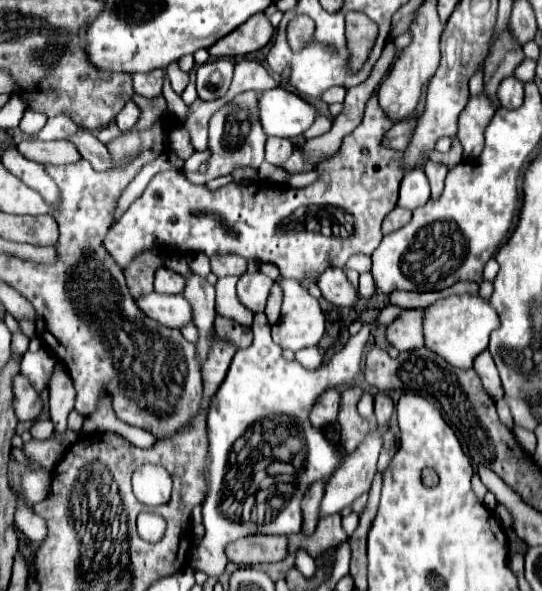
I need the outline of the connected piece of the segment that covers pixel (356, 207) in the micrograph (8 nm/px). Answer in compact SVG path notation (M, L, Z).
M372 96L366 104L360 126L344 136L338 156L324 160L324 176L298 190L260 180L252 184L230 182L218 190L208 190L206 186L188 182L186 176L178 170L160 172L150 180L144 194L126 210L120 222L110 228L104 238L104 248L108 254L112 254L120 268L124 268L136 254L140 254L140 250L150 250L152 246L166 246L180 254L192 254L198 250L204 250L208 256L236 252L244 258L272 262L278 266L284 278L296 280L320 276L330 266L344 268L350 256L372 254L378 248L382 240L380 224L398 202L398 186L406 174L406 166L402 150L384 146L384 136L392 124L394 122L384 114L376 96Z

